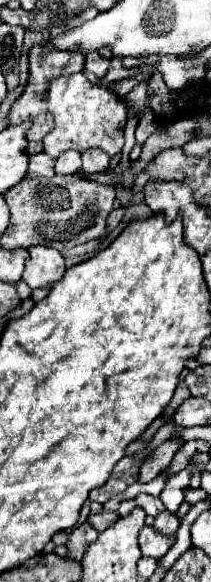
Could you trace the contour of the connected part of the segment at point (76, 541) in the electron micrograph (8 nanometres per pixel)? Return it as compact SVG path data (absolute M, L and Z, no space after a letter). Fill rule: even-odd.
M88 521L80 523L76 529L70 531L70 539L68 539L68 543L66 543L66 547L68 547L68 551L70 551L68 557L80 561L80 559L84 557L86 549L88 549L88 545L90 545L92 541L96 541L96 537L98 537L98 531L96 531Z

